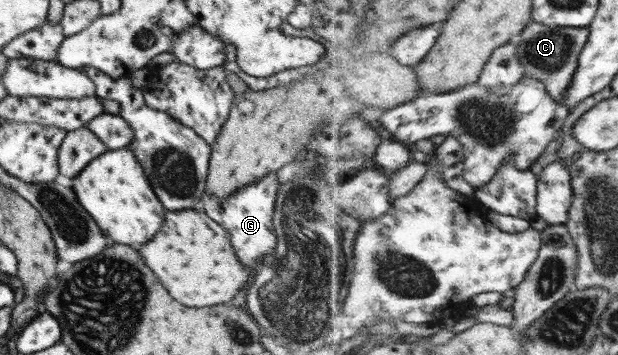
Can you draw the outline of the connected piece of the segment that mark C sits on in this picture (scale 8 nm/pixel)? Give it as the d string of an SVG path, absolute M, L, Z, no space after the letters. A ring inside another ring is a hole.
M533 21L524 31L518 49L525 77L541 80L548 87L548 93L562 102L569 85L573 84L573 76L580 68L580 54L588 45L589 38L589 27L551 27Z

